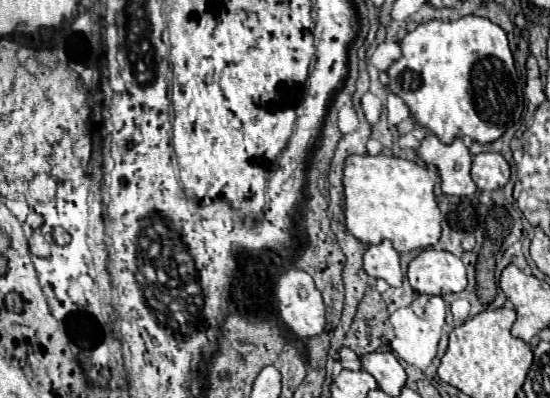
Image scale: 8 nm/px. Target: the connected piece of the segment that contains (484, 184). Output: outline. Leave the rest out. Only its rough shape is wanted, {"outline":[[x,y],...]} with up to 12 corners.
{"outline":[[501,153],[473,157],[471,177],[481,191],[509,181]]}

